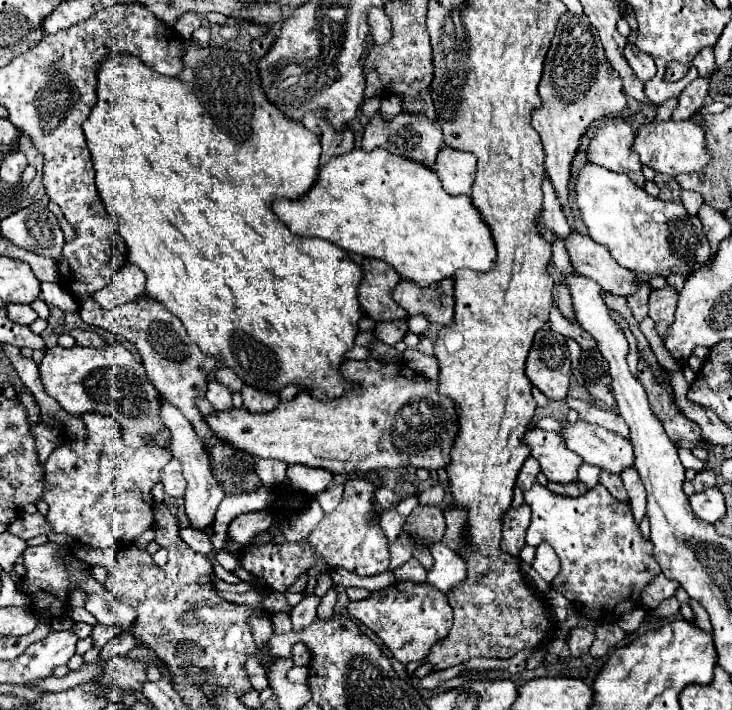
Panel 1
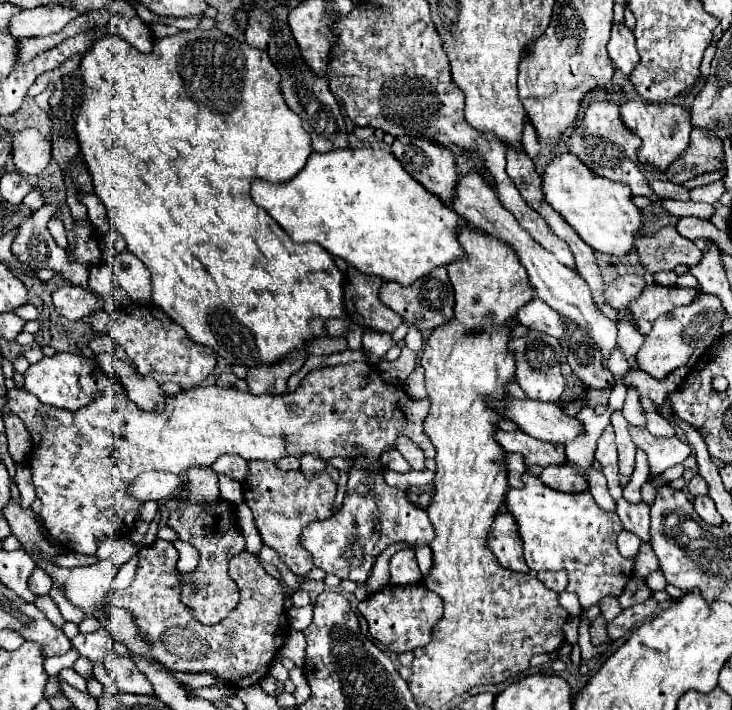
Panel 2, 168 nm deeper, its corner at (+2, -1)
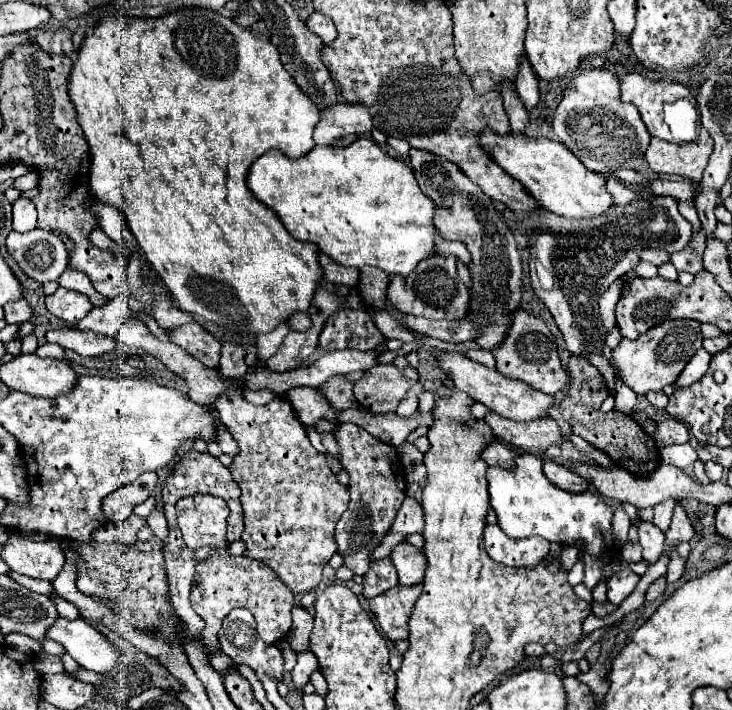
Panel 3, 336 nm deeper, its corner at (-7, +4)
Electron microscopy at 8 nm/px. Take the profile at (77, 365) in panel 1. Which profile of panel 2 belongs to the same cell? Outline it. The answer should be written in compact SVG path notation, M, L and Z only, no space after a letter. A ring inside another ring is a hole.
M56 353L54 357L44 357L36 365L30 365L28 371L24 373L24 387L28 393L36 395L42 403L70 411L76 411L92 403L94 397L104 393L106 389L114 389L116 393L126 395L116 377L104 373L102 367L92 357L82 357L76 353Z

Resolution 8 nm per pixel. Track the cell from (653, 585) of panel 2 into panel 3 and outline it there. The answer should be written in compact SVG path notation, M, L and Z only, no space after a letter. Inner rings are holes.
M621 570L621 572L613 574L607 580L607 600L613 602L615 606L619 606L631 594L631 590L637 586L637 582L639 582L639 576L629 570Z

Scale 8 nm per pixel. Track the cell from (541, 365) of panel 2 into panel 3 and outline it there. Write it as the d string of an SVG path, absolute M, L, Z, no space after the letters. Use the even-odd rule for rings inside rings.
M517 310L513 318L513 326L501 344L501 348L495 350L495 362L497 372L501 372L507 378L523 380L525 384L531 384L531 388L543 392L543 394L557 394L567 386L567 372L561 366L561 360L557 356L557 344L549 328L541 318L535 318L527 314L525 310Z

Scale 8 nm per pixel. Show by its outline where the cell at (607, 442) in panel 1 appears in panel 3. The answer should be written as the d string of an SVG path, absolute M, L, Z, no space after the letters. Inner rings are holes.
M435 352L433 358L435 358L435 366L451 378L455 388L459 388L461 392L467 392L473 400L485 404L489 410L497 412L499 416L505 416L505 418L511 418L511 420L517 420L517 422L527 422L527 420L537 420L543 414L549 414L551 408L555 406L553 396L537 392L537 390L533 390L531 386L527 386L519 380L505 378L497 370L485 368L483 364L467 358L461 352Z

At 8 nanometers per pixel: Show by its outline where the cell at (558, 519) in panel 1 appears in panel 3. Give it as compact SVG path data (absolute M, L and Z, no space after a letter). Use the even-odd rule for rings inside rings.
M521 454L515 458L515 468L487 468L487 480L489 480L489 504L497 514L497 524L501 530L511 538L527 538L527 536L543 536L549 542L557 542L561 546L575 546L575 540L585 542L585 578L583 584L593 590L593 586L601 580L601 568L605 562L613 558L613 538L611 538L611 518L613 510L603 502L603 498L595 492L583 492L583 494L571 494L555 488L555 484L549 484L547 478L543 478L543 460L531 454Z

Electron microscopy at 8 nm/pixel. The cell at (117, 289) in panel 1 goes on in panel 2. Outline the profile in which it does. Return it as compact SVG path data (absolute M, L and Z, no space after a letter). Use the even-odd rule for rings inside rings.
M64 285L52 293L52 303L62 317L68 321L78 321L96 311L98 297L84 287Z

